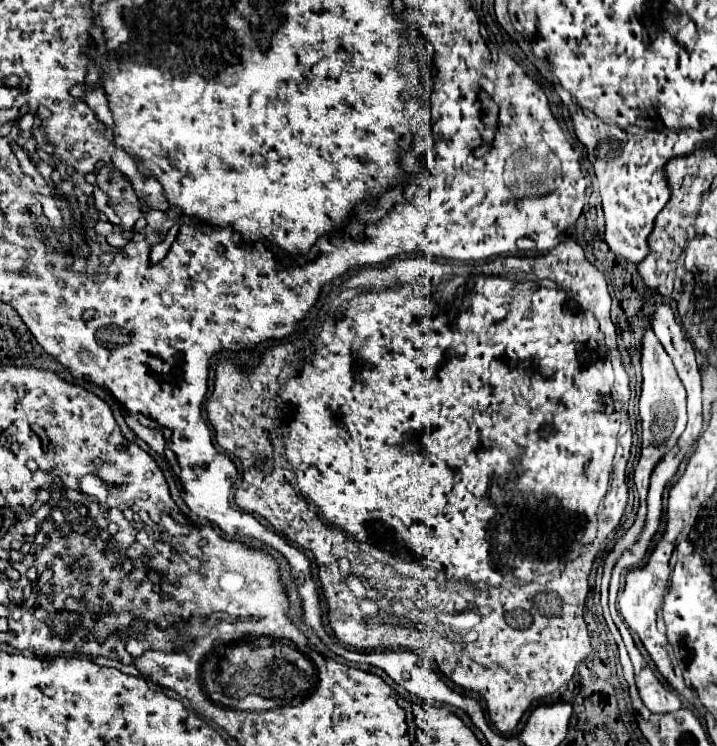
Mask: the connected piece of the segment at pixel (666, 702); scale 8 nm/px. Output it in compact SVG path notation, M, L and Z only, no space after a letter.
M618 623L618 629L620 629L620 635L626 643L626 649L628 649L628 655L632 659L632 665L634 665L634 675L636 675L636 687L638 687L638 693L644 701L644 705L652 711L652 713L674 713L682 707L680 703L680 697L672 691L672 689L666 689L658 679L656 675L652 673L652 669L648 667L648 663L644 661L644 657L640 655L640 651L636 649L634 645L634 639L630 635L630 629L626 627L626 623Z

